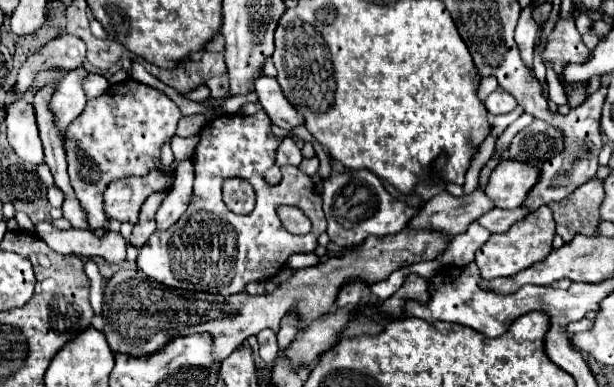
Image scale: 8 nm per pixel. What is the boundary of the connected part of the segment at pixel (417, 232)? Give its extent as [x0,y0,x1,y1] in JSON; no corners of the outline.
[104,229,450,361]

